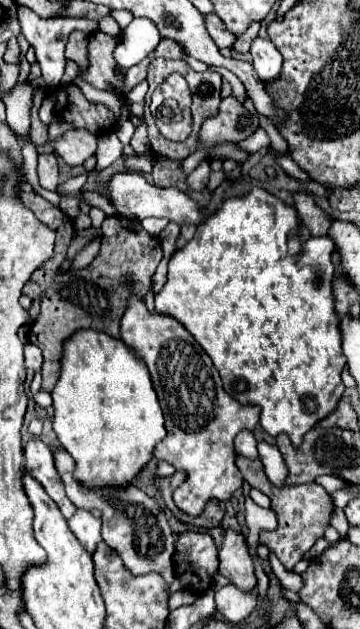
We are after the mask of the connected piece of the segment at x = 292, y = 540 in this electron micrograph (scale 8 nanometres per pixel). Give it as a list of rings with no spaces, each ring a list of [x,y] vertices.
[[[237,456],[237,466],[243,474],[243,478],[257,490],[261,490],[263,494],[267,494],[271,498],[271,508],[277,512],[279,518],[279,526],[275,532],[263,532],[259,542],[265,544],[269,548],[269,552],[279,552],[279,560],[287,570],[293,570],[295,564],[311,550],[311,546],[323,536],[331,512],[333,512],[333,500],[331,496],[323,490],[323,486],[311,482],[311,484],[299,484],[299,486],[283,486],[277,488],[273,486],[261,466],[261,460],[247,460]]]

